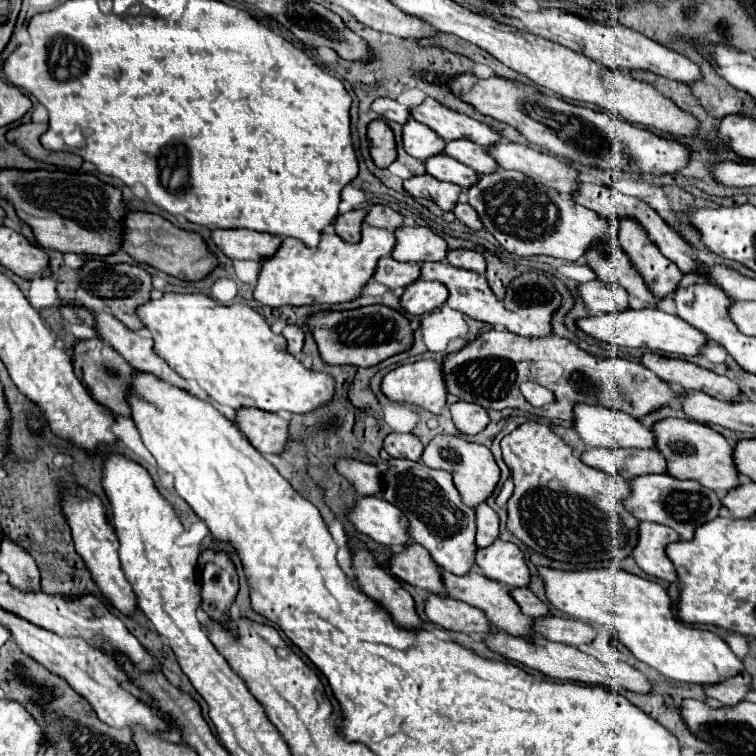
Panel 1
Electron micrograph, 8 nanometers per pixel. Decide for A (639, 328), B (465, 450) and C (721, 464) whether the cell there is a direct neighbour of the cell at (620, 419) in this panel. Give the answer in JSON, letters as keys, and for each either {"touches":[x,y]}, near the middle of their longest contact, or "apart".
{"A":"apart","B":"apart","C":{"touches":[655,437]}}

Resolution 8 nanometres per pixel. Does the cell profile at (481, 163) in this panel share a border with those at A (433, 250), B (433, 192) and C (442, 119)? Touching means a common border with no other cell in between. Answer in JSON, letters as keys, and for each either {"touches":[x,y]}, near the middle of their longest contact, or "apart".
{"A":"apart","B":"apart","C":{"touches":[469,140]}}

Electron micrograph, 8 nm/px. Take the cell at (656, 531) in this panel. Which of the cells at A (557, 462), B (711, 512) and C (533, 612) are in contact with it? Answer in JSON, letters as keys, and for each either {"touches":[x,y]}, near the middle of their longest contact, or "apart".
{"A":{"touches":[638,536]},"B":{"touches":[664,525]},"C":"apart"}

